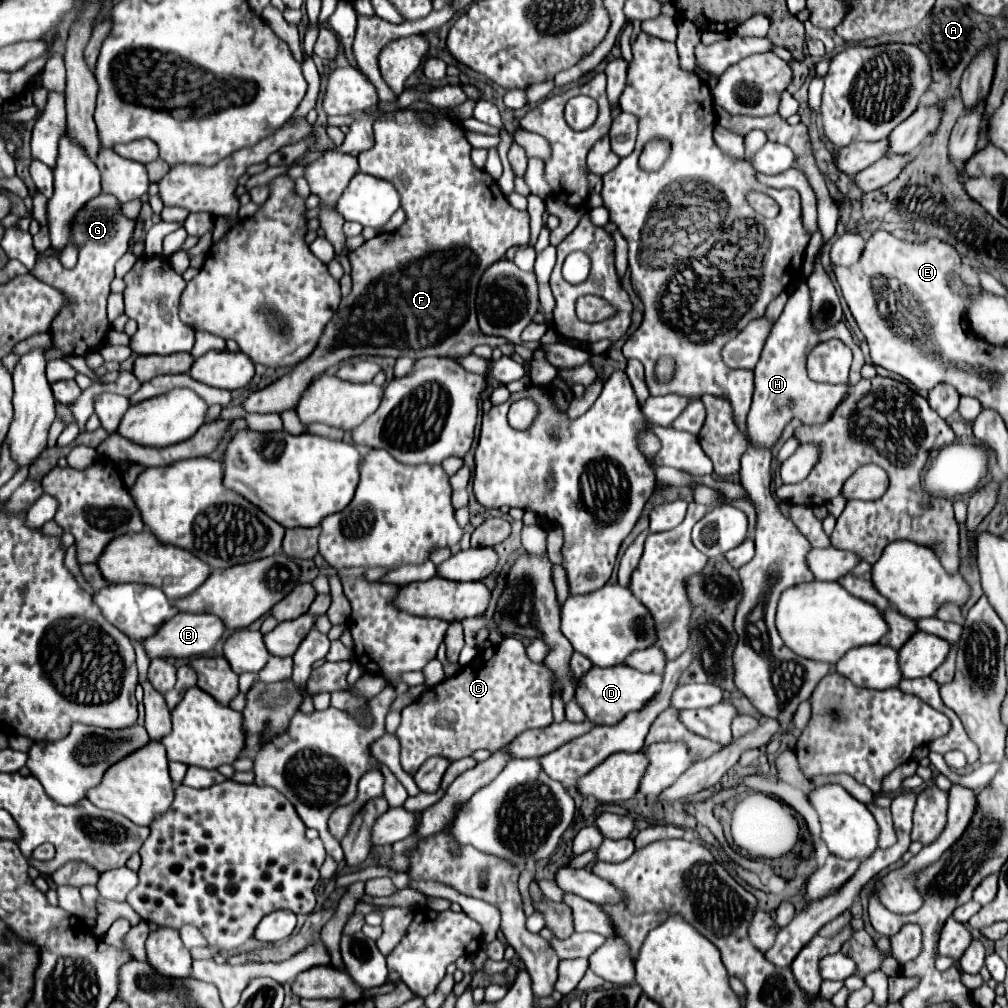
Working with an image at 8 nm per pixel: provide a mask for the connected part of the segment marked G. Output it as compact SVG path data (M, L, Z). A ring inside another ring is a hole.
M100 194L96 200L88 200L82 208L82 214L76 216L76 230L72 232L72 242L78 246L78 262L72 270L66 270L56 256L38 258L36 266L30 270L38 280L60 288L68 298L74 300L74 306L66 306L50 324L48 332L52 338L52 348L44 350L46 362L64 358L64 356L84 356L90 350L98 350L112 330L112 324L106 316L106 298L110 294L110 282L114 278L114 264L128 250L130 238L136 226L136 218L122 214L120 202L114 196Z

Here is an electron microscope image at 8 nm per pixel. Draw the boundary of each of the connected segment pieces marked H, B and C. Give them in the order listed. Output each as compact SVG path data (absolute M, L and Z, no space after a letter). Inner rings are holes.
M800 282L792 296L788 298L784 312L776 320L766 346L762 350L762 356L754 368L756 372L756 390L754 400L746 418L748 424L748 436L752 436L752 444L764 444L766 448L774 448L774 444L780 440L782 430L792 422L792 418L800 418L802 424L824 424L832 418L832 412L846 396L848 388L854 386L862 376L860 368L864 366L864 356L860 346L854 342L850 330L844 326L844 322L836 324L836 328L826 328L824 332L816 332L812 328L812 312L810 312L810 292L808 284ZM828 338L840 338L854 350L854 362L850 368L850 376L846 384L818 384L808 378L806 374L806 356L810 350L828 340Z
M178 612L172 620L168 620L168 624L164 624L164 628L160 628L160 632L156 632L156 636L142 640L142 648L150 660L154 658L192 658L192 656L210 652L214 644L220 640L220 636L224 634L224 630L226 630L224 622L214 614Z
M506 636L500 644L480 650L458 674L428 688L402 710L402 722L396 730L402 744L402 768L414 774L432 756L454 762L472 756L480 748L496 752L524 730L550 726L550 706L552 672L544 664L532 662L518 638Z

